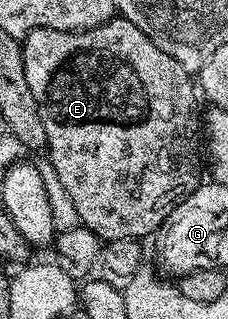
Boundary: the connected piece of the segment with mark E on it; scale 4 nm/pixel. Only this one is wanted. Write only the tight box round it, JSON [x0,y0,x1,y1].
[22,18,202,242]

